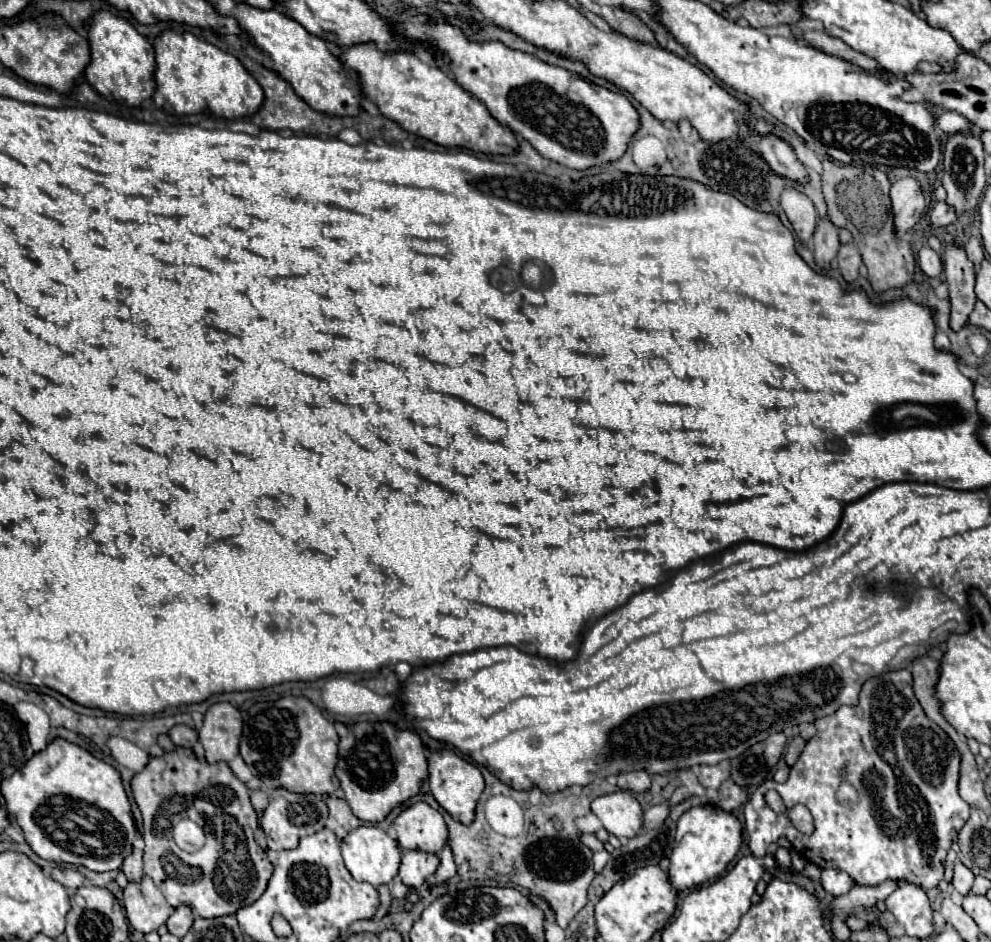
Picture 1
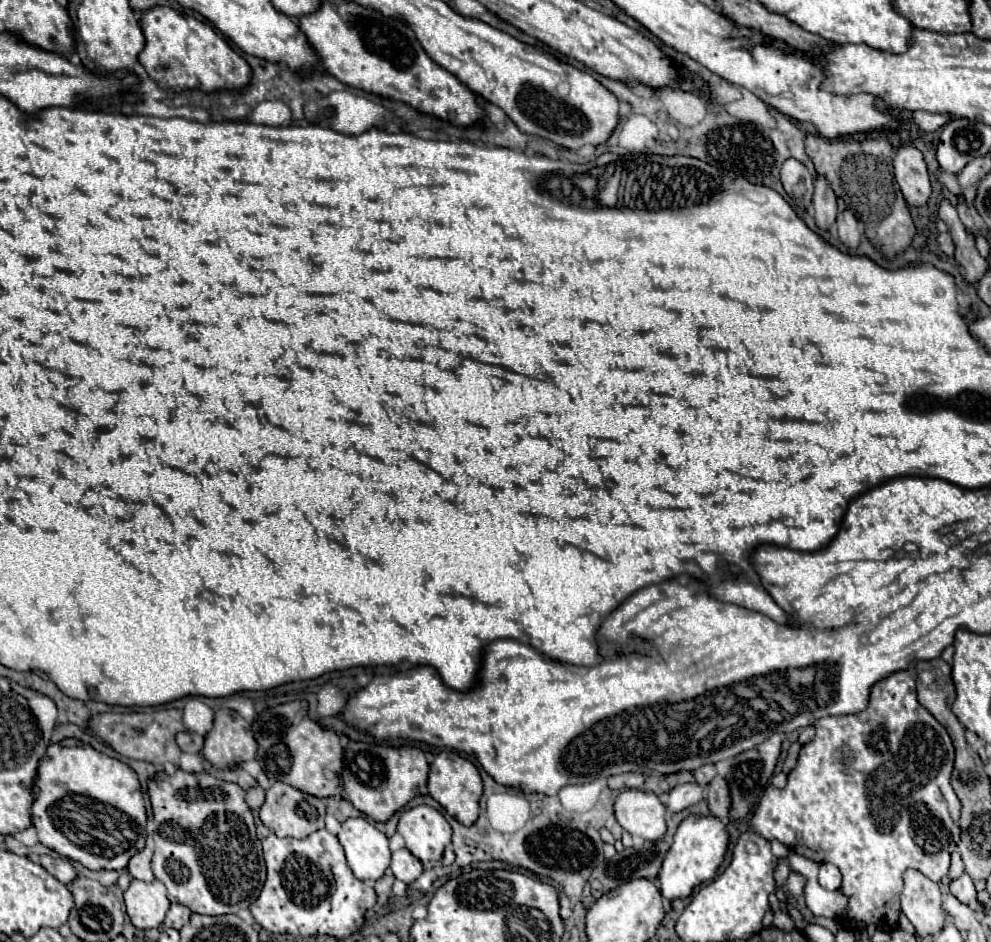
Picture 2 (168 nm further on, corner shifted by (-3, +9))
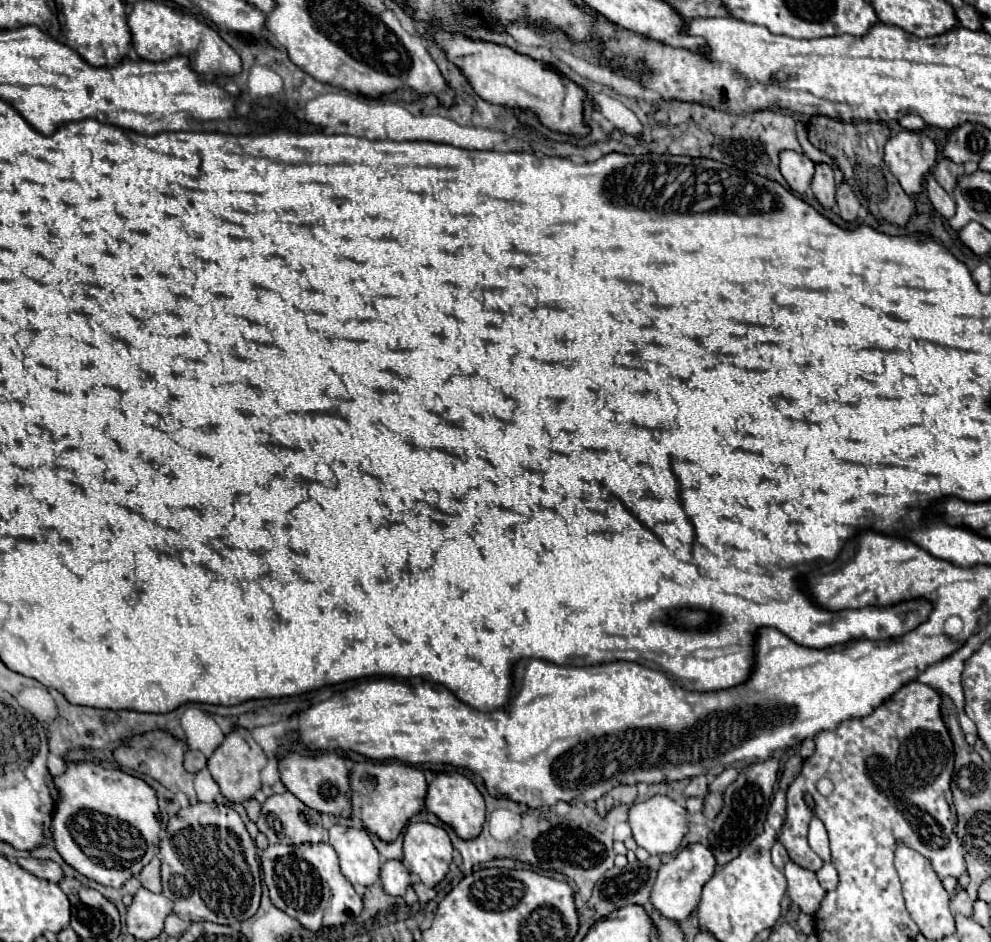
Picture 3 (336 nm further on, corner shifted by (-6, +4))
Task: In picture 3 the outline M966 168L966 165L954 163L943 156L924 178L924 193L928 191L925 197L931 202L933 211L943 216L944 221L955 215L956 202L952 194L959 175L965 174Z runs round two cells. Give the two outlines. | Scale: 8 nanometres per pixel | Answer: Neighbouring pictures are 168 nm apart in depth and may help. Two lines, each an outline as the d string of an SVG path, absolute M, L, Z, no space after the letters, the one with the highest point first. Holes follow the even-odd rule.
M943 156L942 159L937 161L937 165L935 165L932 172L939 185L952 195L959 175L965 174L967 172L966 168L966 165L954 163L948 157Z
M932 171L926 174L923 188L924 193L928 191L928 195L925 197L931 202L933 211L943 216L944 221L955 215L956 202L954 202L953 196L939 185Z

